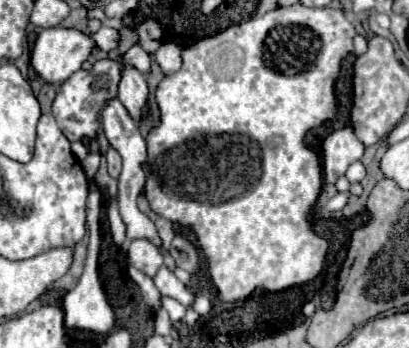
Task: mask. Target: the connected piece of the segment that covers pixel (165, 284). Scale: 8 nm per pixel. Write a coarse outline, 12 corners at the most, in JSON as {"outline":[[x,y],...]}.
{"outline":[[165,265],[155,275],[161,295],[193,303],[193,293]]}

